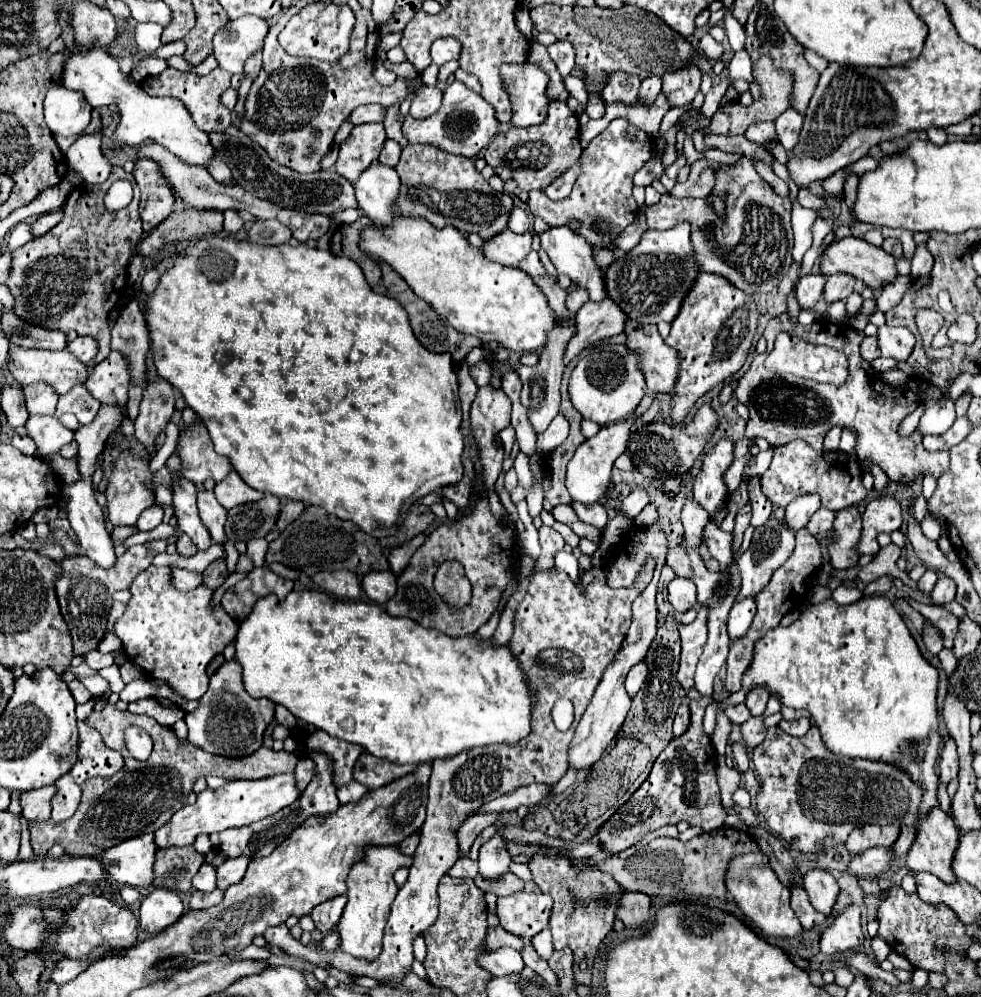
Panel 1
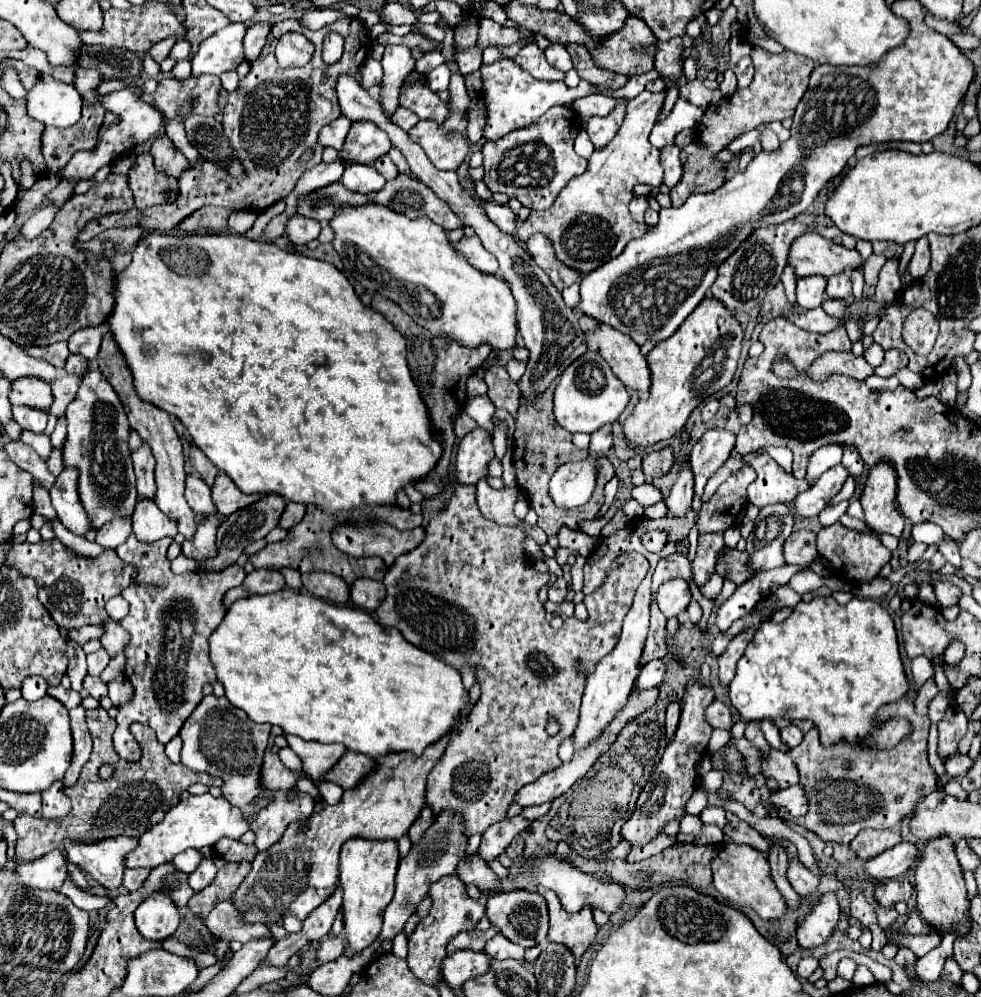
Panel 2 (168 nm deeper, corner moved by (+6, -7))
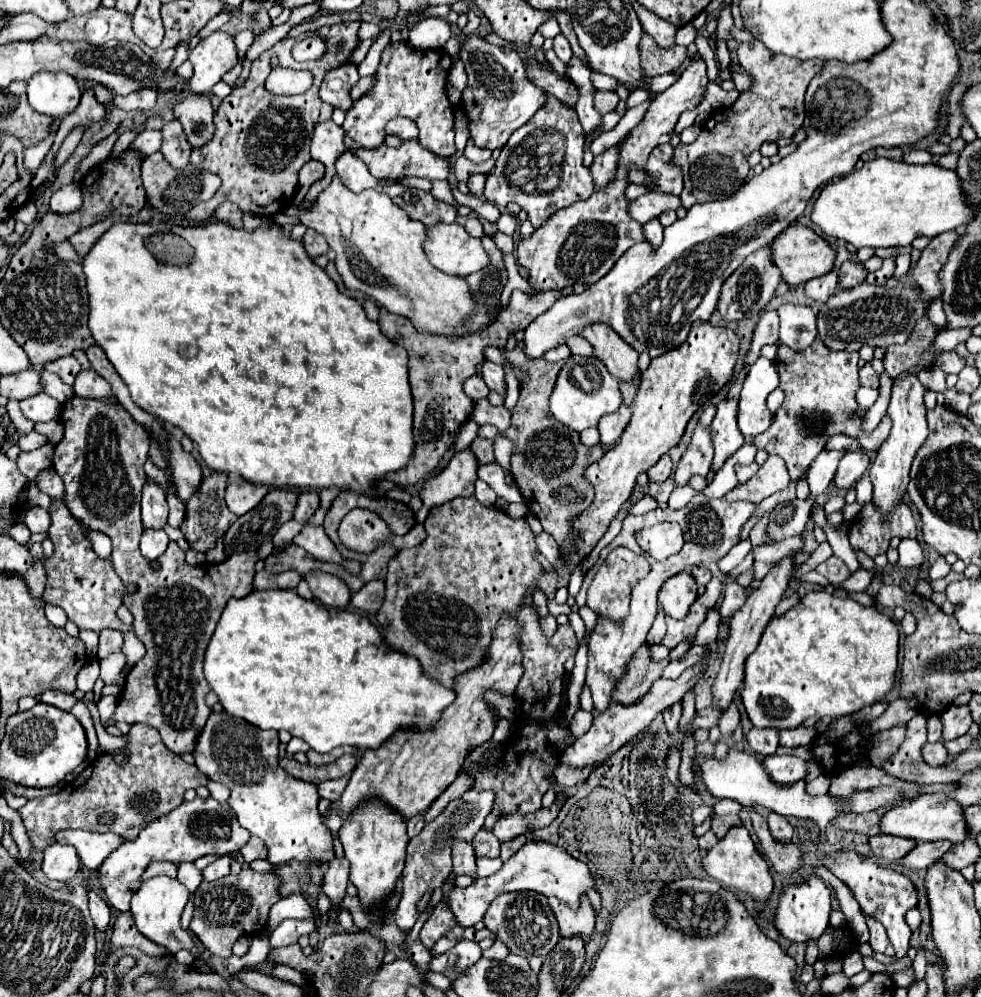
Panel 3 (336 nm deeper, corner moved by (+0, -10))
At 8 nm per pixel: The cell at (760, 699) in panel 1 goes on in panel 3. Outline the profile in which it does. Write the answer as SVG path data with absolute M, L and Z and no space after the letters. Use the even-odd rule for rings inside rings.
M754 806L754 809L768 821L768 827L770 827L770 833L774 839L778 839L778 841L790 841L792 839L792 825L788 823L786 817L770 813L769 809L762 806Z

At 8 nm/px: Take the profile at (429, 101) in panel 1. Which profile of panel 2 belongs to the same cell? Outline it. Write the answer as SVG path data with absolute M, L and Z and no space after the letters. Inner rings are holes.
M398 106L398 110L392 114L392 122L398 124L402 130L410 130L418 122L418 116L412 110Z

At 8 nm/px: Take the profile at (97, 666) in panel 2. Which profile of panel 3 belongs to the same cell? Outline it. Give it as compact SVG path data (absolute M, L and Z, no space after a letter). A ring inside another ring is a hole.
M116 629L100 631L100 645L98 645L98 659L102 661L108 653L114 653L122 647L122 633Z

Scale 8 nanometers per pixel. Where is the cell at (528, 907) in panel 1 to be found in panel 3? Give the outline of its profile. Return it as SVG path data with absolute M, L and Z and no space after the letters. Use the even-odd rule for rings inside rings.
M524 891L524 893L504 893L494 899L484 915L484 927L500 939L510 953L522 955L526 959L530 957L546 957L548 951L556 945L560 939L558 933L558 923L556 917L548 905L548 899L540 893L534 891Z

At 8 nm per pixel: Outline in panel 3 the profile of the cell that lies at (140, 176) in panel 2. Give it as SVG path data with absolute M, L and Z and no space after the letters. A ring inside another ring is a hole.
M152 153L142 161L142 183L148 193L148 203L170 215L170 217L182 217L186 215L192 207L196 207L200 201L208 201L216 189L220 187L220 179L212 175L210 171L200 171L192 165L186 165L182 169L174 169L162 153Z

